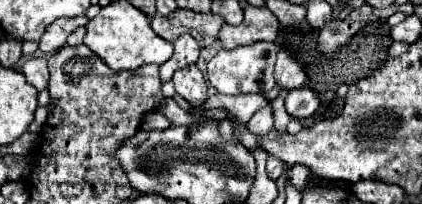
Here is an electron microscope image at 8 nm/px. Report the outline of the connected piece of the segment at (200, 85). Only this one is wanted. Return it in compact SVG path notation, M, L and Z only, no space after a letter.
M196 66L176 70L172 76L172 82L174 82L176 94L180 94L190 106L204 106L204 102L208 100L206 80Z

